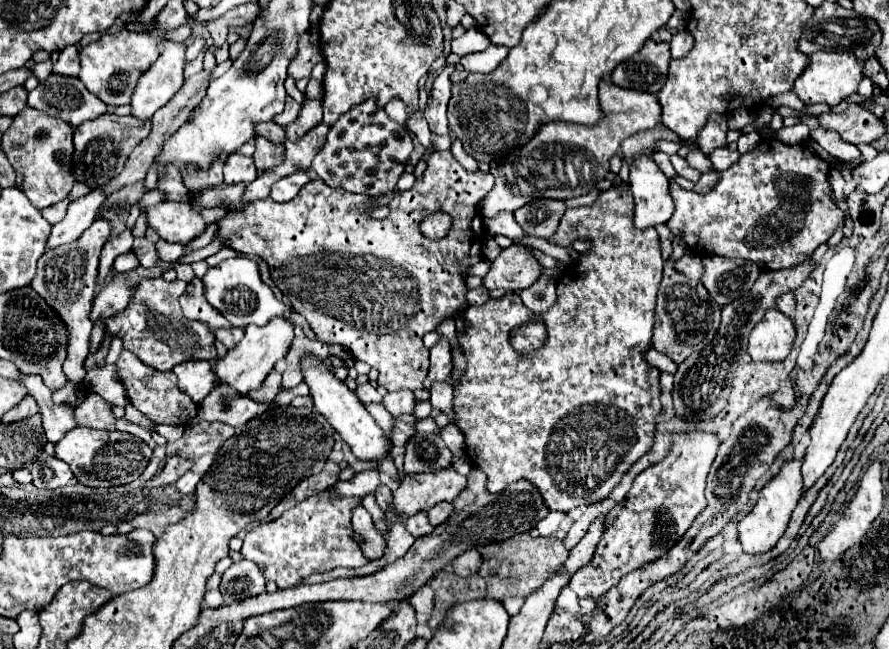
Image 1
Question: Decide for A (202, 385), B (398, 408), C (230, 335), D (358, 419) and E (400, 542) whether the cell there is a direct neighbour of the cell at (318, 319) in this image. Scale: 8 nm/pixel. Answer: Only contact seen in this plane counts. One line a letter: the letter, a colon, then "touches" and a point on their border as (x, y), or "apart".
A: apart
B: touches (401, 389)
C: apart
D: apart
E: apart

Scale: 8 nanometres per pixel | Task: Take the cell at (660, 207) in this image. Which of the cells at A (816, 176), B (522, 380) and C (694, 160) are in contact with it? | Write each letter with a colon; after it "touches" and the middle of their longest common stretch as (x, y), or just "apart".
A: touches (673, 202)
B: touches (633, 212)
C: apart

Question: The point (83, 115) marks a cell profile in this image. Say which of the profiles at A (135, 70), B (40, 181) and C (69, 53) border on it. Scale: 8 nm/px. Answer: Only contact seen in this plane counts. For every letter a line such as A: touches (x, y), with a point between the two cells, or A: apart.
A: touches (93, 93)
B: touches (51, 115)
C: touches (64, 74)

